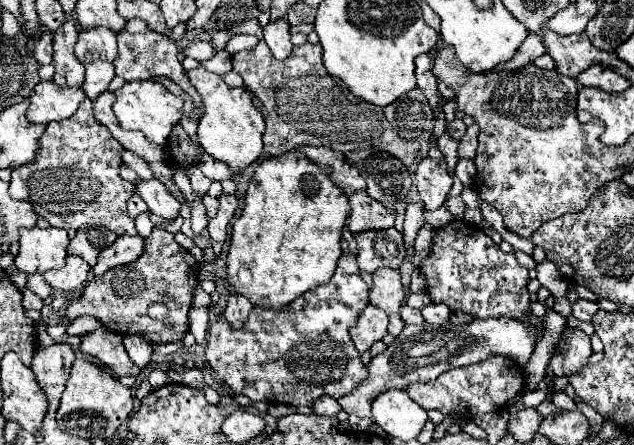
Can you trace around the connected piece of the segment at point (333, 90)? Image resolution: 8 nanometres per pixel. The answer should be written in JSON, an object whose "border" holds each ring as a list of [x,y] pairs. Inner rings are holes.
{"border":[[[259,40],[257,48],[231,56],[231,64],[233,72],[243,78],[245,88],[263,106],[263,116],[267,122],[267,130],[263,134],[265,154],[275,156],[303,144],[325,146],[343,154],[357,148],[375,146],[385,148],[405,166],[411,166],[415,160],[419,160],[419,142],[403,140],[391,128],[391,124],[387,124],[383,108],[359,100],[349,92],[345,84],[339,84],[337,78],[327,74],[323,68],[319,44],[305,42],[301,46],[295,46],[287,60],[275,60],[267,44]]]}

